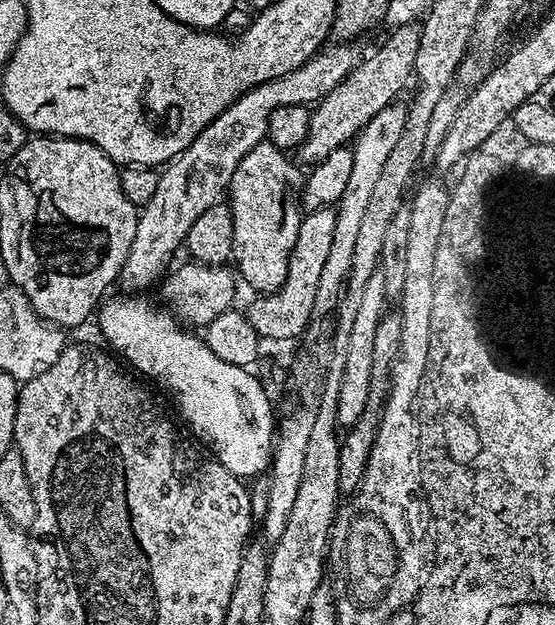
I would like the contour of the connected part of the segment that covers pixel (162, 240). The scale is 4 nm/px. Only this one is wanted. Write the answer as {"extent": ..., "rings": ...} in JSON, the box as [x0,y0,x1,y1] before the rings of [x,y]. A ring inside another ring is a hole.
{"extent":[119,47,362,294],"rings":[[[325,47],[316,55],[311,56],[302,66],[290,70],[290,74],[254,86],[226,110],[222,110],[222,114],[218,114],[218,118],[214,118],[214,122],[210,122],[210,126],[203,128],[194,138],[194,142],[190,142],[186,151],[160,172],[158,191],[154,194],[154,198],[150,198],[150,202],[146,202],[144,207],[139,209],[134,246],[130,246],[130,254],[120,271],[119,287],[124,287],[125,293],[140,294],[145,291],[143,288],[150,287],[156,279],[159,281],[165,275],[169,265],[173,263],[173,261],[171,262],[172,255],[179,248],[181,251],[182,245],[187,241],[188,232],[194,226],[194,222],[198,222],[198,217],[201,214],[206,214],[206,210],[210,210],[210,206],[221,203],[222,197],[227,193],[228,183],[232,180],[234,170],[238,168],[238,162],[242,162],[242,158],[246,158],[246,154],[250,154],[250,150],[254,150],[254,146],[258,146],[258,142],[262,142],[267,137],[270,114],[274,114],[274,110],[278,110],[278,106],[298,106],[299,104],[315,106],[319,104],[324,97],[330,94],[330,90],[334,90],[356,69],[356,65],[360,63],[361,59],[362,52],[356,48]]]}

